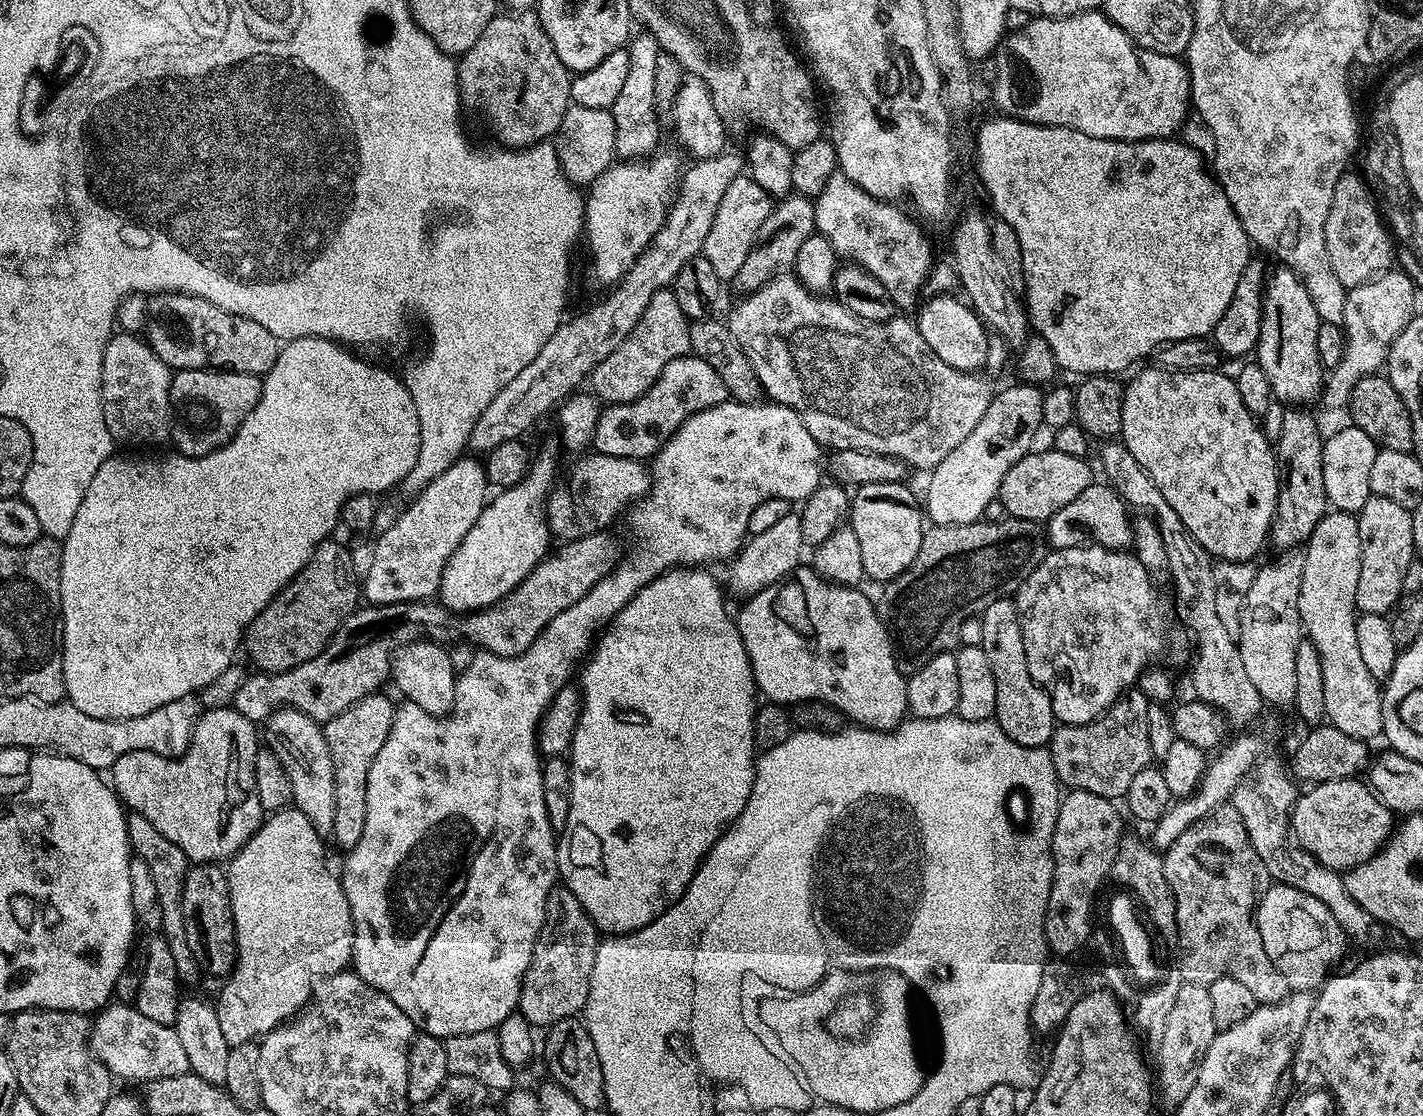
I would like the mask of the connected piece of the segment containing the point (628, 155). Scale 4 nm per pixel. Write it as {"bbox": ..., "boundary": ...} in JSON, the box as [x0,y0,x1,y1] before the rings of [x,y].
{"bbox":[610,31,662,162],"boundary":[[[641,31],[639,35],[633,35],[627,45],[630,54],[630,70],[626,73],[626,83],[622,85],[622,91],[610,110],[614,118],[616,155],[624,162],[635,162],[641,158],[647,158],[661,147],[662,120],[657,116],[654,106],[654,77],[657,59],[661,52],[660,44],[649,32]]]}

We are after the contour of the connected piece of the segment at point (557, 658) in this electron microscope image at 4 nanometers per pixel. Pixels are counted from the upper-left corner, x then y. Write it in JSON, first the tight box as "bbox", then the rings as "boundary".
{"bbox":[339,398,825,1038],"boundary":[[[729,398],[723,404],[694,413],[690,419],[682,422],[678,431],[651,457],[648,493],[641,500],[637,500],[626,513],[628,524],[640,541],[637,542],[636,548],[630,549],[629,552],[627,549],[621,555],[620,563],[613,572],[602,577],[574,606],[562,610],[562,614],[558,614],[558,618],[548,623],[542,634],[538,634],[536,641],[522,654],[499,656],[493,652],[477,651],[468,667],[456,677],[456,700],[447,716],[431,716],[426,714],[426,710],[422,710],[422,706],[414,706],[407,702],[395,705],[396,713],[392,719],[390,734],[386,734],[386,742],[382,742],[382,750],[378,750],[366,782],[366,826],[362,826],[362,838],[358,838],[356,845],[347,849],[344,872],[341,871],[339,877],[346,894],[346,902],[350,902],[354,926],[351,967],[371,988],[386,994],[386,998],[390,998],[390,1002],[394,1002],[394,1006],[398,1006],[398,1010],[402,1010],[402,1014],[406,1014],[406,1018],[410,1018],[410,1022],[415,1024],[423,1035],[447,1038],[454,1034],[491,1032],[499,1028],[505,1018],[517,1011],[524,975],[534,954],[534,942],[546,918],[548,895],[558,884],[558,836],[550,826],[550,818],[546,818],[546,802],[542,799],[544,769],[540,749],[536,746],[536,732],[554,694],[558,694],[558,690],[569,683],[568,675],[572,672],[572,663],[576,659],[579,661],[593,647],[594,634],[599,633],[608,621],[613,620],[631,602],[634,594],[638,594],[638,590],[645,588],[654,578],[664,575],[671,568],[712,566],[708,564],[714,563],[715,560],[727,561],[735,557],[746,543],[750,513],[754,511],[754,506],[758,506],[758,502],[766,502],[770,498],[782,498],[789,502],[807,500],[822,483],[820,475],[825,475],[825,460],[822,445],[812,437],[810,430],[806,430],[800,415],[785,404],[742,404]]]}

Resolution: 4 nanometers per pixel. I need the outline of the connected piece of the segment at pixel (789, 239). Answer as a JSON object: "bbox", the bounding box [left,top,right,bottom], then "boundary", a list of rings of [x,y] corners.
{"bbox":[734,194,816,294],"boundary":[[[789,194],[779,201],[773,207],[770,218],[762,222],[760,239],[746,254],[746,262],[742,262],[738,274],[734,281],[734,287],[740,291],[740,294],[756,292],[766,282],[773,280],[775,276],[782,276],[791,273],[796,267],[798,258],[798,249],[802,242],[810,238],[816,232],[816,205],[807,196],[797,196]]]}

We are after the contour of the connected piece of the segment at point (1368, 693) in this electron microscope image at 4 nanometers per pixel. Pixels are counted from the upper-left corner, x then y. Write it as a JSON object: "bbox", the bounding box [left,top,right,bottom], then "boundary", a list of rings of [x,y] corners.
{"bbox":[1298,510,1384,742],"boundary":[[[1330,510],[1314,526],[1303,549],[1302,590],[1298,590],[1298,610],[1302,632],[1322,658],[1322,687],[1326,697],[1326,720],[1332,727],[1372,742],[1384,731],[1381,685],[1366,670],[1358,651],[1356,595],[1358,570],[1362,562],[1362,542],[1358,519],[1351,512]]]}

